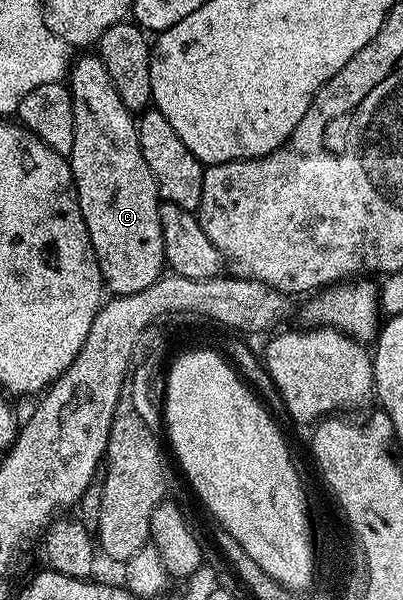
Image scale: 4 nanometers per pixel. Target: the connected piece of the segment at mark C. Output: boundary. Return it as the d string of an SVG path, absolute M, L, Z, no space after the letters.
M80 54L71 61L66 83L74 106L74 150L70 157L76 197L90 234L105 289L117 296L146 290L166 268L160 191L138 146L137 117L118 98L99 55Z

